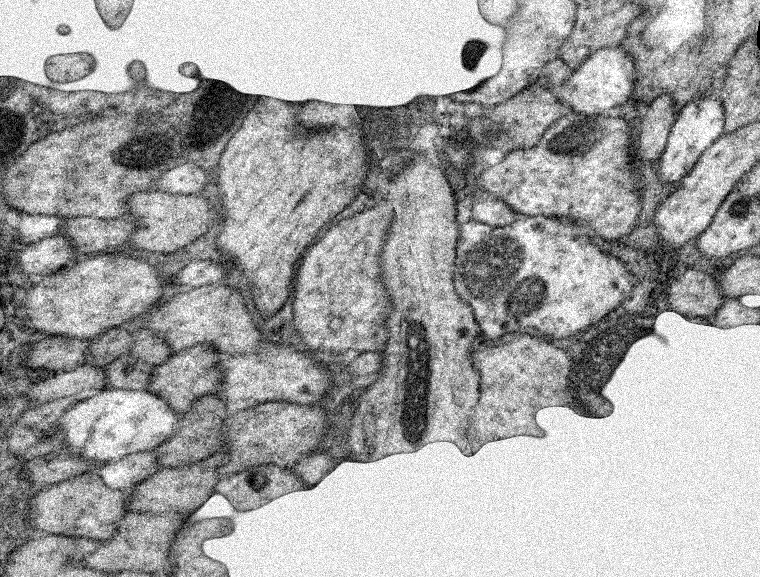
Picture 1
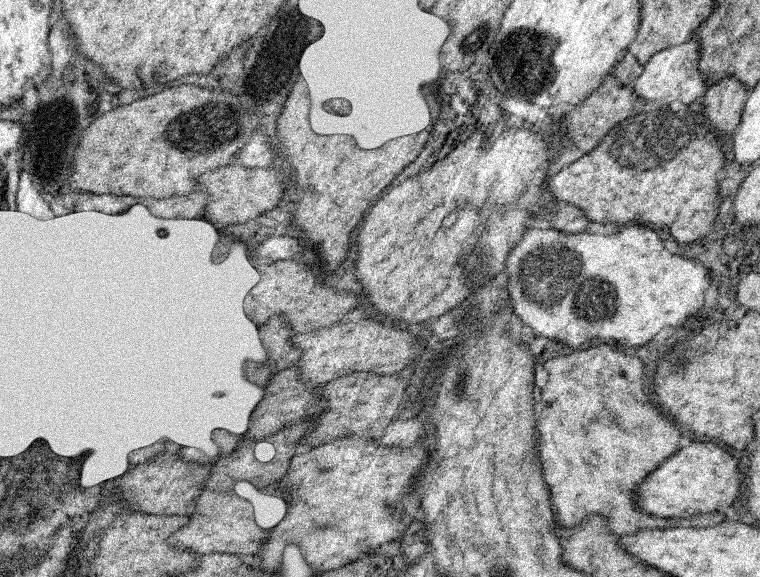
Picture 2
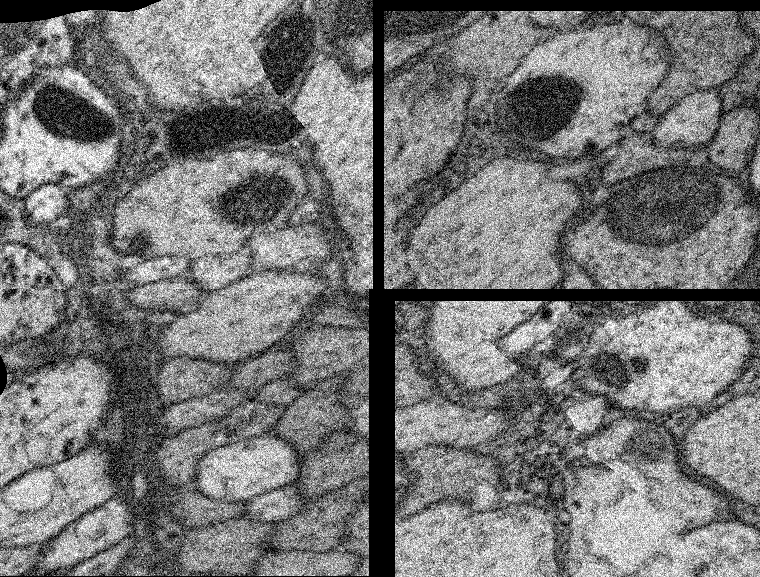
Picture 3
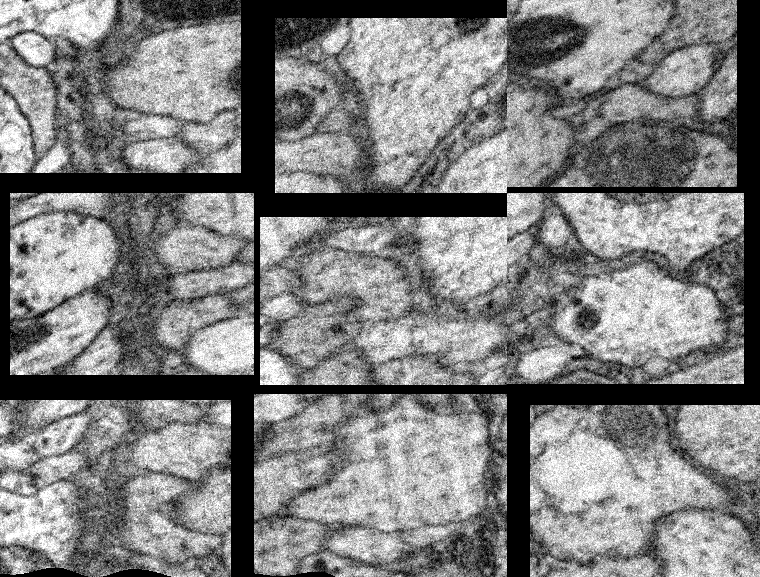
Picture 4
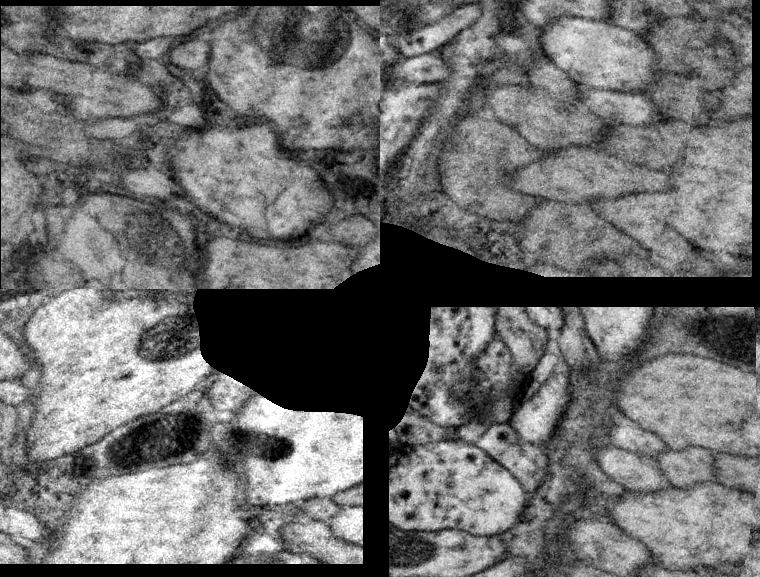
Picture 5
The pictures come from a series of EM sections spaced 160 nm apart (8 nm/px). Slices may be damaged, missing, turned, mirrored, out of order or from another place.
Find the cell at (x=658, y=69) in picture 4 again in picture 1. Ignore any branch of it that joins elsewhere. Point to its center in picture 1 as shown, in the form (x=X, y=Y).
(x=605, y=79)

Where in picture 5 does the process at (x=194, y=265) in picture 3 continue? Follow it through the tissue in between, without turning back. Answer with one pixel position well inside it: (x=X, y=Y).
(x=681, y=469)

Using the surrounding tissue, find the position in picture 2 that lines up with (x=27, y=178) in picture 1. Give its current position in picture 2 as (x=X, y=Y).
(x=71, y=163)

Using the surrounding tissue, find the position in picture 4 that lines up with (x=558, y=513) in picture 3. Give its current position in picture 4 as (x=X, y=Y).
(x=477, y=436)

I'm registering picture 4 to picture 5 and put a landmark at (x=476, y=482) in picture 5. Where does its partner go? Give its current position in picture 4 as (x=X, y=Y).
(x=79, y=237)

